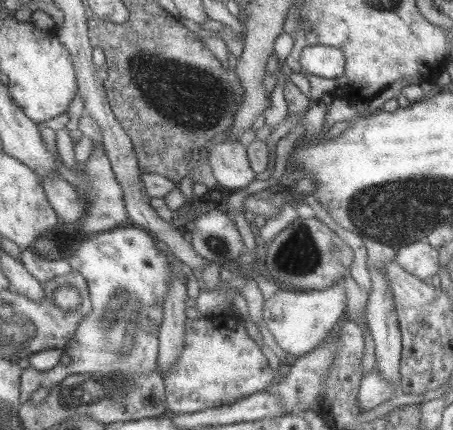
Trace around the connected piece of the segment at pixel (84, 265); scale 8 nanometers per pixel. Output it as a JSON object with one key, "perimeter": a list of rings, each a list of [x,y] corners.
{"perimeter":[[[125,225],[103,231],[95,235],[93,239],[84,241],[77,254],[68,260],[74,269],[81,272],[89,283],[93,311],[79,325],[73,341],[65,349],[65,353],[71,358],[67,366],[58,366],[49,372],[41,373],[34,368],[25,368],[22,375],[22,402],[29,402],[29,397],[39,389],[53,388],[68,379],[71,374],[105,374],[115,376],[135,377],[135,374],[143,376],[151,375],[158,369],[160,355],[160,331],[164,323],[165,302],[169,292],[169,278],[171,278],[171,263],[167,261],[169,252],[163,245],[158,245],[157,238],[146,229],[135,225]]]}

